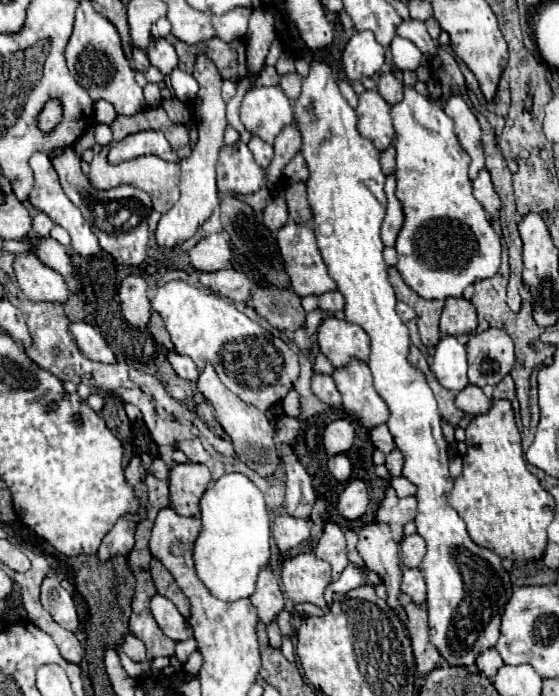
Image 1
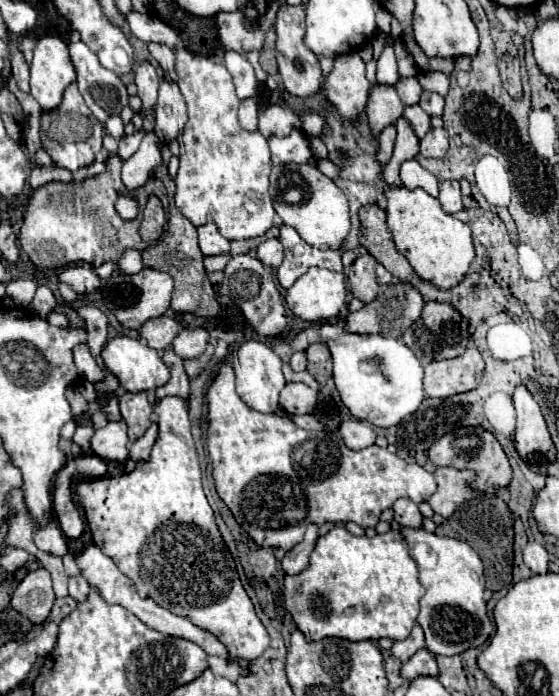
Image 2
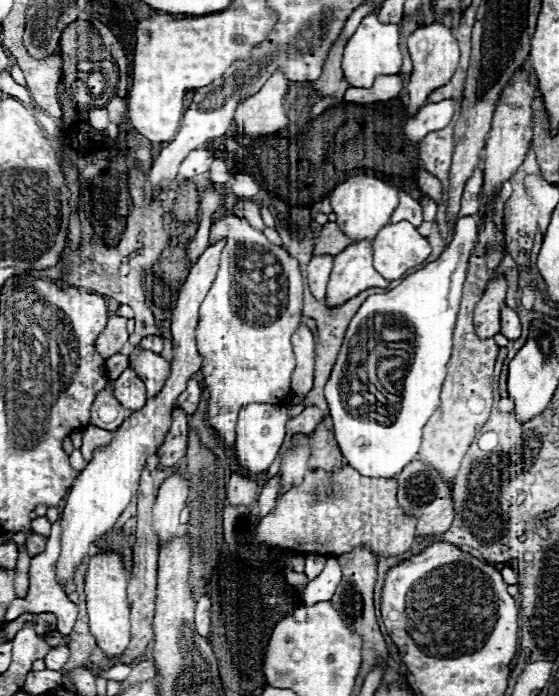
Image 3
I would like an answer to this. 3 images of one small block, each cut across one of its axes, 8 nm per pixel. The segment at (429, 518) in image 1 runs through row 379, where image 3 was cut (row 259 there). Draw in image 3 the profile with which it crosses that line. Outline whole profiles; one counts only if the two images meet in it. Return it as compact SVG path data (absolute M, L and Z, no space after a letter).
M402 220L380 230L374 248L374 268L386 280L402 278L410 268L422 264L430 256L430 246L416 228Z

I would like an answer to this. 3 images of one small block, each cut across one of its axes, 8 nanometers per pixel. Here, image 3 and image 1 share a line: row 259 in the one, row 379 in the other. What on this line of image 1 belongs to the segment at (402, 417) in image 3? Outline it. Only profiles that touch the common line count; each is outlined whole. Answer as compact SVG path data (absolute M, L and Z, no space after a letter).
M444 336L434 350L430 370L444 388L460 392L464 386L468 386L466 346L456 336Z

